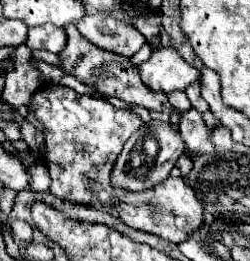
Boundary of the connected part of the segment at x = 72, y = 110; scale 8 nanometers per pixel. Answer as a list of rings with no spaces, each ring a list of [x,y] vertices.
[[[44,85],[34,93],[30,109],[44,125],[44,165],[48,165],[54,195],[106,211],[134,229],[154,233],[172,243],[186,241],[202,225],[204,209],[182,177],[166,179],[144,193],[130,193],[110,185],[112,165],[126,143],[126,127],[142,127],[142,119],[134,111],[112,107],[102,97],[80,95],[66,85]]]

